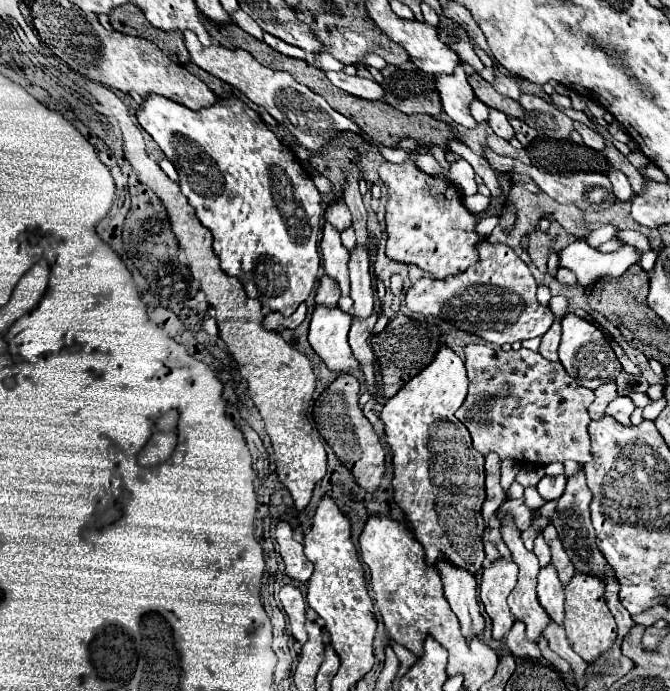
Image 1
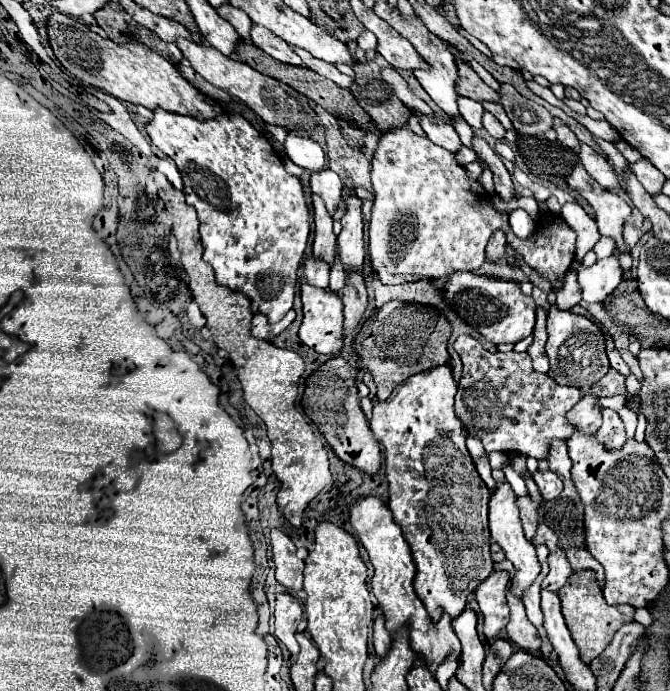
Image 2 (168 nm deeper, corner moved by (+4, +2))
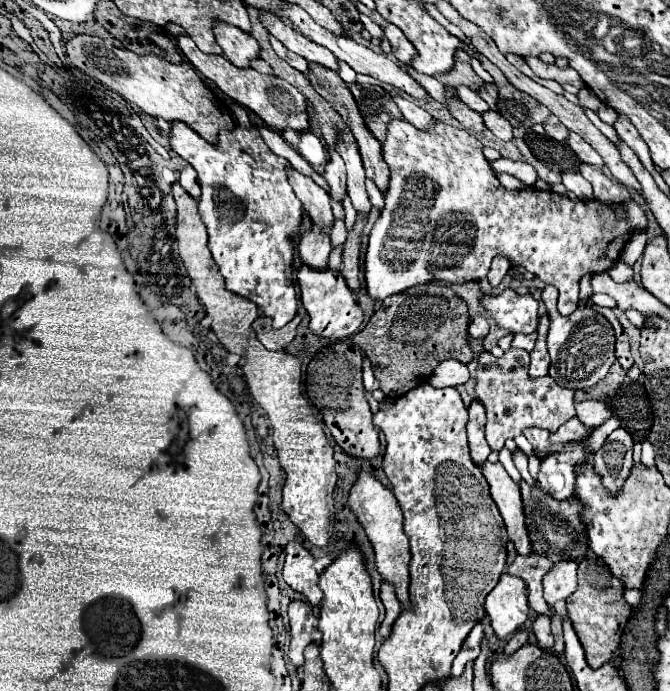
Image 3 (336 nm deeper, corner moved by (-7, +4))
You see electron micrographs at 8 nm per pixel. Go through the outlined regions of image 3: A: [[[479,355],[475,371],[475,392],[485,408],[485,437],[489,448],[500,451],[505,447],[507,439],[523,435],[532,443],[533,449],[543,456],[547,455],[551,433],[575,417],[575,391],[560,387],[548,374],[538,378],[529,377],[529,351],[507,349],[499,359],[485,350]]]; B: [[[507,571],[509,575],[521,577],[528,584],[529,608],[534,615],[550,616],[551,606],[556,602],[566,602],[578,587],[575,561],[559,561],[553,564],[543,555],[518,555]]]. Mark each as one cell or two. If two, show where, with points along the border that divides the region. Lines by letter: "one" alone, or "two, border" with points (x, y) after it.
A: two, border (550, 433), (538, 426), (532, 426), (525, 428), (521, 434)
B: two, border (552, 563), (542, 578), (543, 599), (550, 606)

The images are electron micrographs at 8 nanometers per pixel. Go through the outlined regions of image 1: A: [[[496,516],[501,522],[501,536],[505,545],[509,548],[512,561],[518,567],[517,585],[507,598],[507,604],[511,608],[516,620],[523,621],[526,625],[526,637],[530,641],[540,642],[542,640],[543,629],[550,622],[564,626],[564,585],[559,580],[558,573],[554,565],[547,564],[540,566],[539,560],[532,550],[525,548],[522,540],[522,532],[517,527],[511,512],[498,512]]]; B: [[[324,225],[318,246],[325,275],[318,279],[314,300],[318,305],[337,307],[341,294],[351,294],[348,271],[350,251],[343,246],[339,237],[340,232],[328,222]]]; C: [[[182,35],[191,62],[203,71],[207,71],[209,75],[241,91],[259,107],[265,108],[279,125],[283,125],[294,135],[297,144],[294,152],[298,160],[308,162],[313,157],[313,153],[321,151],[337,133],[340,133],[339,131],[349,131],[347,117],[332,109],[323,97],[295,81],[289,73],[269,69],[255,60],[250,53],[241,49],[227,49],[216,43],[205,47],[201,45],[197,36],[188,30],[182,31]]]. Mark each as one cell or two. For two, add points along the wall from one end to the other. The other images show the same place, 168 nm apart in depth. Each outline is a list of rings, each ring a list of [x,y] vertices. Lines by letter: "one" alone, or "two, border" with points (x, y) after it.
A: two, border (541, 567), (537, 573), (535, 592), (540, 606), (552, 621)
B: two, border (325, 274), (327, 273), (336, 282), (342, 293)
C: one

